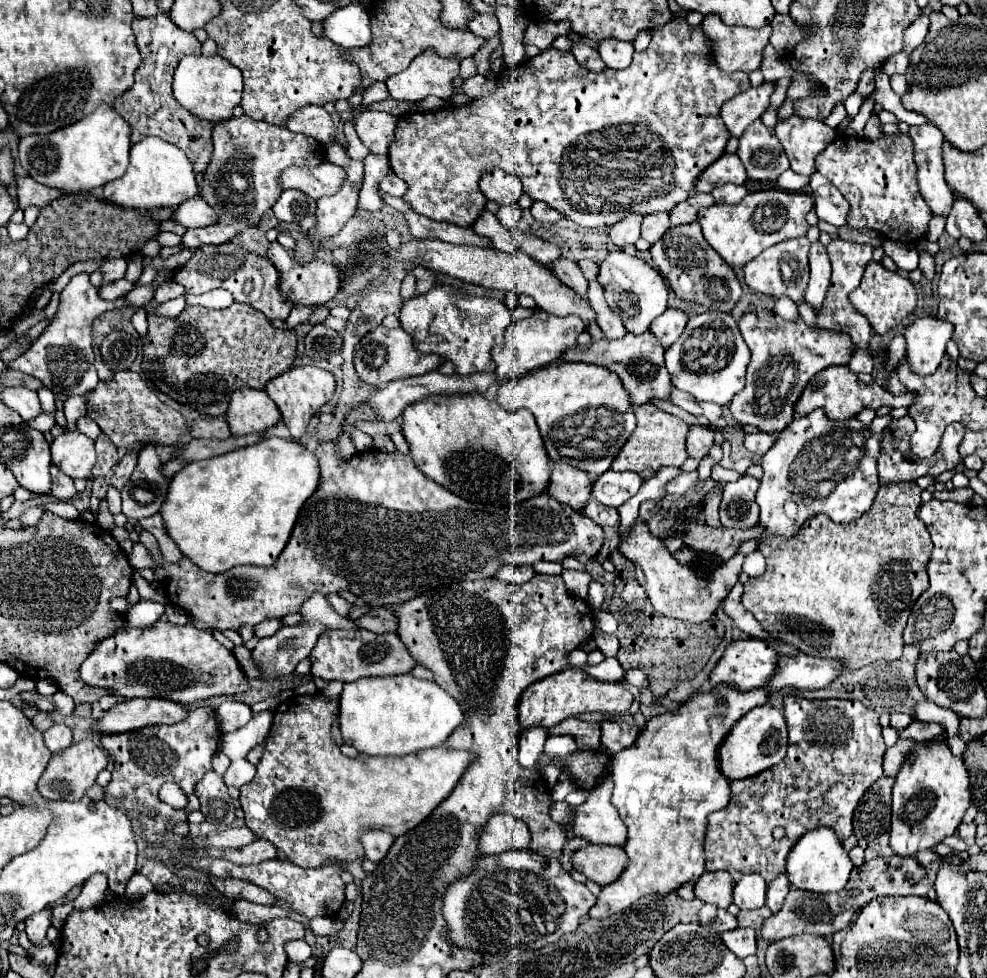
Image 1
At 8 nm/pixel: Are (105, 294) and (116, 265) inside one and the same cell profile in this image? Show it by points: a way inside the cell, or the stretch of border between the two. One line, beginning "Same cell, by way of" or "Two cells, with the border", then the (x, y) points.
Two cells, with the border (103, 284), (109, 284), (110, 282), (115, 282), (116, 280), (125, 278)

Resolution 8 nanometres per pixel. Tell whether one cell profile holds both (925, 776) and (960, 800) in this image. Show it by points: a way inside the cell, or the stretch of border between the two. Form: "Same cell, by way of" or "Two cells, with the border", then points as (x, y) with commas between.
Same cell, by way of (945, 782)

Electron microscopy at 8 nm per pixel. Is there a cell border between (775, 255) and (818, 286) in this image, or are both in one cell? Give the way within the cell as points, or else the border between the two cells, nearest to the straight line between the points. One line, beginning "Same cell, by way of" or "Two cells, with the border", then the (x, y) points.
Two cells, with the border (805, 299), (805, 291), (809, 282), (808, 252), (811, 244)

